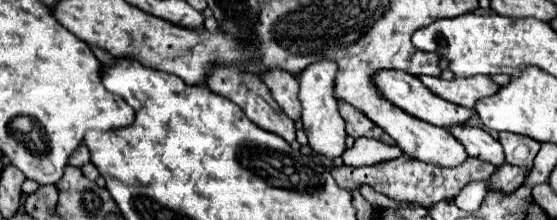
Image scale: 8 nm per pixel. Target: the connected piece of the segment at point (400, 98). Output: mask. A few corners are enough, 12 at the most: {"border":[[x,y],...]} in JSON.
{"border":[[378,71],[380,93],[436,127],[466,125],[474,109],[436,97],[418,77]]}

